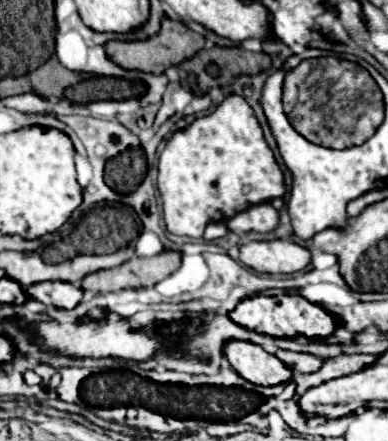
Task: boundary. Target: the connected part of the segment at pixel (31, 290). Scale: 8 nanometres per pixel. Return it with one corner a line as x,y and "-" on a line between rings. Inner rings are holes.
44,281
44,283
36,283
36,285
28,287
26,295
48,307
74,309
80,303
84,291
66,281

